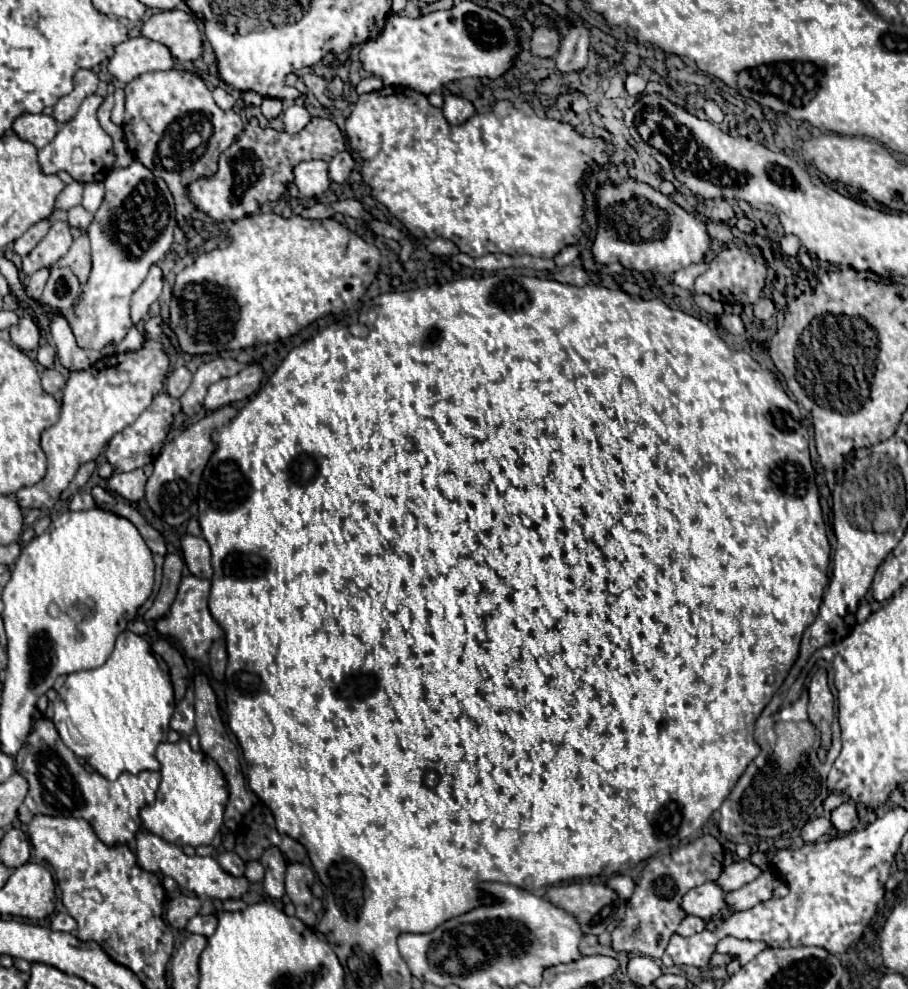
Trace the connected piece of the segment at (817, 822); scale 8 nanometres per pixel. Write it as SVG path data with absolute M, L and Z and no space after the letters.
M815 818L815 820L811 820L811 822L807 822L803 828L801 828L801 838L805 840L805 842L815 842L815 840L819 840L821 836L825 836L827 832L829 832L829 828L831 828L831 820L829 818Z

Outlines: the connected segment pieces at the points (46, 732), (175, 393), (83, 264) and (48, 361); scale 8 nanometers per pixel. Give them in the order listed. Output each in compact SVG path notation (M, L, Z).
M47 718L35 720L35 726L29 732L15 762L17 770L29 782L29 794L19 808L19 820L23 824L29 824L35 814L85 818L93 826L99 840L109 846L135 842L137 832L143 828L139 810L154 803L160 784L158 771L139 774L125 772L115 782L95 771L88 772L77 764L77 756L61 742L53 722Z
M185 366L175 368L167 378L167 392L173 398L181 398L185 394L185 388L189 388L189 380L193 380L193 374L189 368Z
M81 234L73 246L69 248L69 252L56 263L56 267L67 266L71 268L79 282L85 284L87 278L89 278L89 272L91 272L91 252L89 252L89 236L87 234Z
M45 344L39 348L39 356L37 356L39 364L45 366L45 368L51 368L53 366L53 360L55 360L55 348L51 344Z

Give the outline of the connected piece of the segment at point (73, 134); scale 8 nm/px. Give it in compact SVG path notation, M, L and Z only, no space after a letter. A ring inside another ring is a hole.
M91 94L83 100L79 112L61 126L57 136L39 150L39 164L45 174L57 174L59 170L67 170L73 180L77 182L103 182L105 176L111 172L115 164L115 154L113 154L113 140L111 136L99 126L97 120L97 108L103 104L103 96Z

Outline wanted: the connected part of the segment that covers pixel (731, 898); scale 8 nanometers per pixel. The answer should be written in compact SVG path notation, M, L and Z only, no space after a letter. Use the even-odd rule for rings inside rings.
M767 870L767 872L763 872L757 880L745 884L743 888L739 888L739 890L735 890L735 892L729 892L725 900L727 900L727 904L729 904L733 910L749 910L749 908L753 908L755 904L769 900L771 894L773 894L773 890L775 890L779 884L783 884L781 876L779 876L777 872Z

